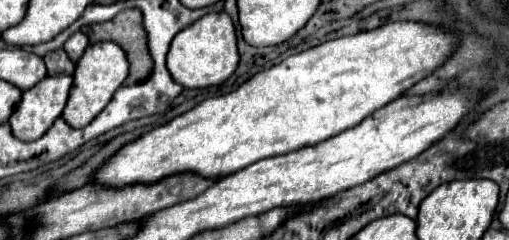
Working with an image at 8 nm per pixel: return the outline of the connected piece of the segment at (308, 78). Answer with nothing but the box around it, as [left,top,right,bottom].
[91,22,457,186]

